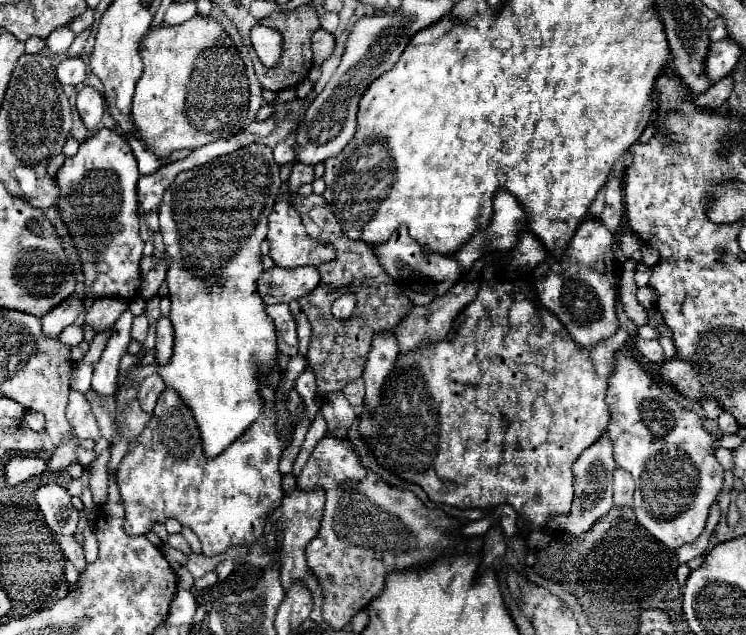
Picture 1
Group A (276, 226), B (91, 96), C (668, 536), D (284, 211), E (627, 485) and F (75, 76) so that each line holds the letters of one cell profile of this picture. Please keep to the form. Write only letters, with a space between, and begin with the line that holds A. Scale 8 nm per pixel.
A D
B
C
E
F

